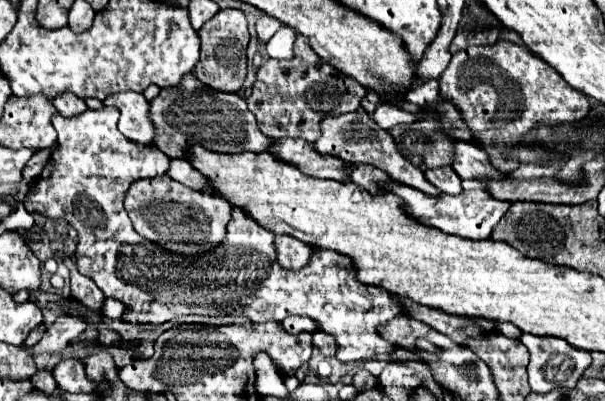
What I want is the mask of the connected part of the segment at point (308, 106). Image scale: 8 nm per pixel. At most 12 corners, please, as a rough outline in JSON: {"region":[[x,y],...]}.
{"region":[[300,33],[268,59],[246,103],[266,137],[314,143],[322,117],[368,91]]}

